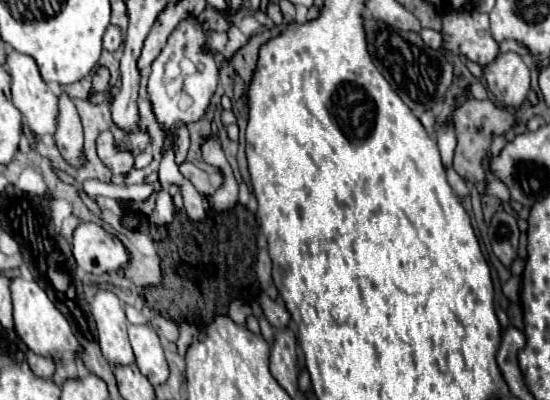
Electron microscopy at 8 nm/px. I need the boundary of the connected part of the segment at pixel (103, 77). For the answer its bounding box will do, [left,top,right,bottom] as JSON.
[91,67,109,93]

